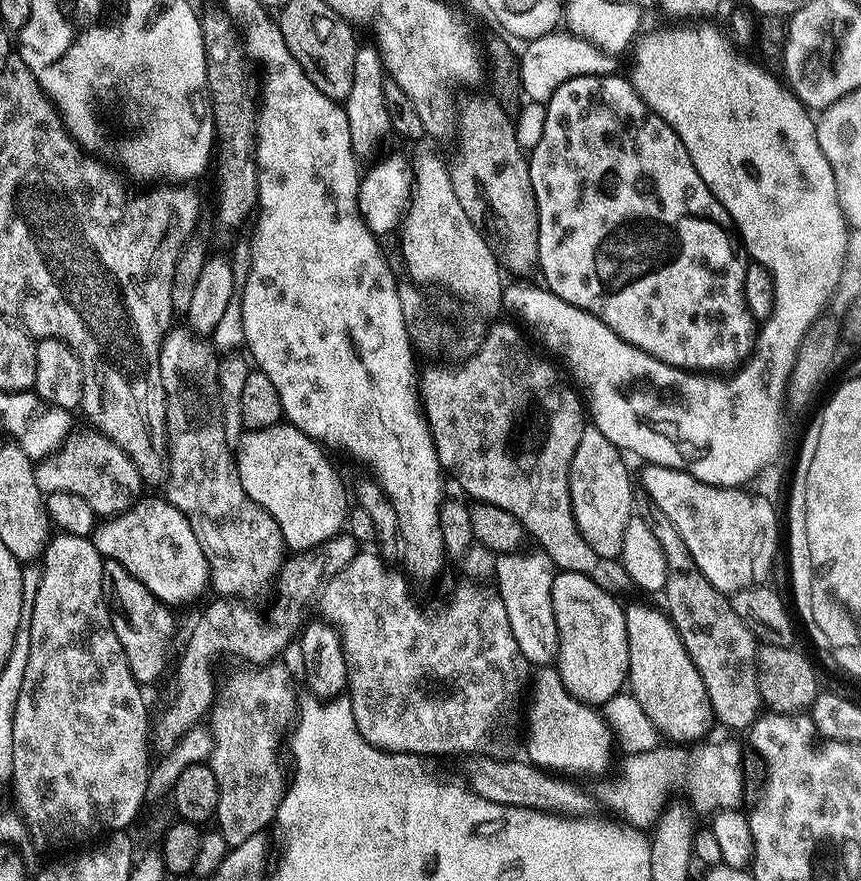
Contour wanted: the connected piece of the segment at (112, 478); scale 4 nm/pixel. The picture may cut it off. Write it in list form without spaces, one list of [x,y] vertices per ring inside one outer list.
[[[83,427],[69,432],[64,443],[55,452],[51,452],[46,459],[35,465],[36,485],[44,494],[78,494],[78,498],[83,498],[86,506],[90,506],[90,510],[96,513],[97,517],[121,516],[141,499],[142,485],[138,470],[127,454],[99,429]]]

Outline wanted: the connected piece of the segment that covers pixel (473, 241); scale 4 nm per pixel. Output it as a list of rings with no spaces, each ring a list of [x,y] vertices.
[[[424,152],[410,164],[410,171],[413,178],[411,195],[398,224],[398,235],[400,234],[400,256],[404,259],[409,274],[413,276],[411,279],[416,282],[427,282],[429,285],[436,284],[432,286],[439,286],[453,297],[461,296],[462,299],[477,304],[484,312],[499,313],[504,302],[505,285],[505,281],[500,280],[501,261],[497,253],[496,256],[492,253],[487,238],[476,229],[477,221],[474,217],[462,210],[462,202],[458,202],[458,197],[454,194],[454,182],[449,165],[443,164],[434,153]]]

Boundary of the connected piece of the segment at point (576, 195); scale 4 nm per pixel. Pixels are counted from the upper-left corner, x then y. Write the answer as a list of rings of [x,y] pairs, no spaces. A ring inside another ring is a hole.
[[[620,74],[570,78],[570,82],[554,90],[543,112],[544,125],[540,128],[540,137],[537,138],[532,152],[530,148],[528,156],[528,174],[532,197],[536,200],[538,222],[536,262],[538,272],[544,275],[543,287],[558,294],[562,302],[570,302],[570,306],[578,306],[594,314],[594,318],[606,322],[606,326],[610,326],[610,330],[614,330],[618,338],[630,342],[638,350],[675,368],[695,370],[700,374],[716,374],[743,364],[752,355],[754,347],[754,320],[744,301],[746,260],[738,247],[734,225],[728,217],[728,211],[716,201],[712,191],[705,186],[698,172],[694,170],[690,156],[686,154],[686,148],[682,146],[678,134],[674,134],[670,125],[646,106],[643,98],[634,90],[631,79],[624,77],[623,80]]]

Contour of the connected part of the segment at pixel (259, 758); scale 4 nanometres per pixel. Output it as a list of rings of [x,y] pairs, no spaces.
[[[273,662],[253,672],[256,673],[246,677],[225,700],[223,697],[210,713],[213,745],[210,763],[214,778],[218,778],[218,810],[214,824],[222,838],[226,838],[229,849],[241,846],[242,842],[246,842],[252,835],[263,833],[266,829],[264,827],[275,821],[276,811],[286,787],[286,772],[285,769],[284,772],[280,769],[280,738],[283,734],[285,737],[286,729],[293,721],[298,708],[298,696],[292,693],[288,672],[280,662]]]

